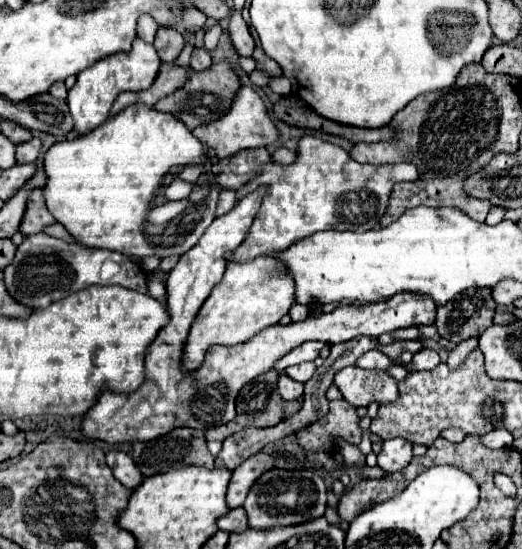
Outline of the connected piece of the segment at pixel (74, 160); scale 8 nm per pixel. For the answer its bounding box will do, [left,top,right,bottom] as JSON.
[44,103,210,255]

